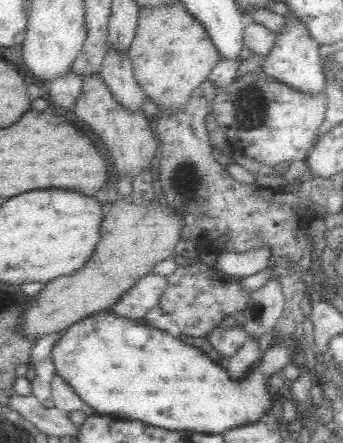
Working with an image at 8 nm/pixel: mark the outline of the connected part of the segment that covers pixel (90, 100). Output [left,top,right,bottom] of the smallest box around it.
[74,73,159,182]

